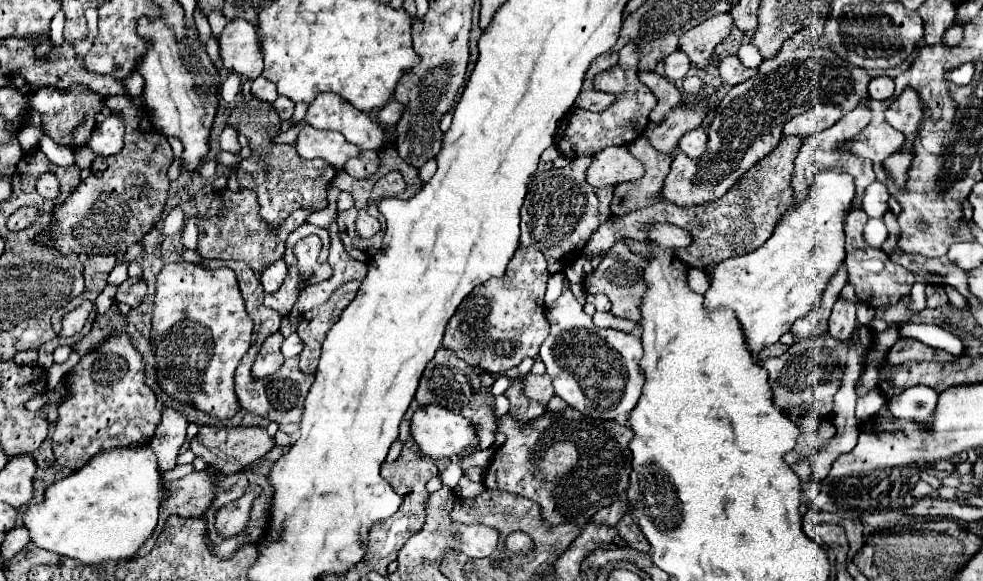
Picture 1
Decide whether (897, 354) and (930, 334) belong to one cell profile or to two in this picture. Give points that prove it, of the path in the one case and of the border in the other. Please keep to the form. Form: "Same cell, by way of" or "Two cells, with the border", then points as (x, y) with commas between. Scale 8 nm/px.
Two cells, with the border (903, 338), (917, 339), (918, 341), (921, 341), (922, 343), (925, 343), (926, 345), (933, 347), (935, 350), (938, 350)

